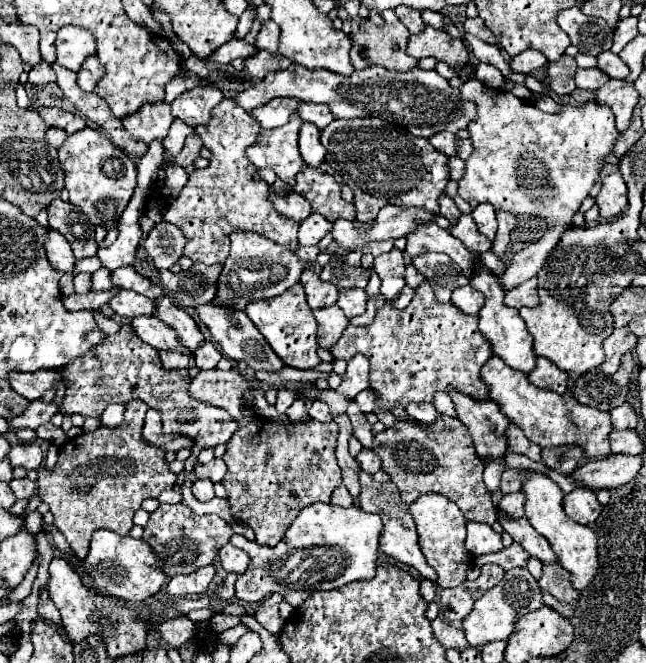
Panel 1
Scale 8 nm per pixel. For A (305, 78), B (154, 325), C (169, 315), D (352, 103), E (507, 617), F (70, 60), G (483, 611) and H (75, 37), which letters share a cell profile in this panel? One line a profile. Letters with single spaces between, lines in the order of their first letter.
A D
B
C
E G
F H

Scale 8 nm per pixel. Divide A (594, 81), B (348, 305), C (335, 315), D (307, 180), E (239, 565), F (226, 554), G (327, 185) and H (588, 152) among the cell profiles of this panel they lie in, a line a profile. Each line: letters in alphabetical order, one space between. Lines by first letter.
A
B
C
D G
E F
H

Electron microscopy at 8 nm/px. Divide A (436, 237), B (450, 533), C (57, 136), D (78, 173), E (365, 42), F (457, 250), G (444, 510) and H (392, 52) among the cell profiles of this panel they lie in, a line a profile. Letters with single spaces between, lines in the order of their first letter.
A F
B G
C
D
E H

